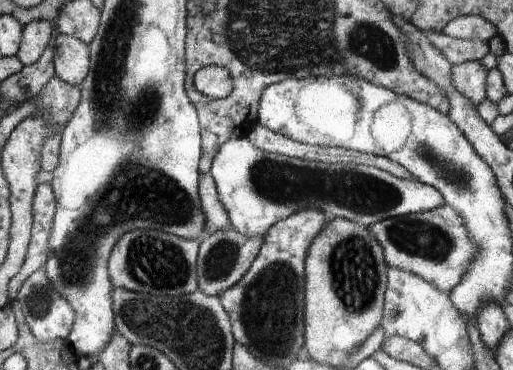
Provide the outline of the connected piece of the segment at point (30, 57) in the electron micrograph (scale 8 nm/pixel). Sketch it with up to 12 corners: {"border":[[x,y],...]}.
{"border":[[53,22],[24,26],[17,58],[33,65],[53,36]]}

